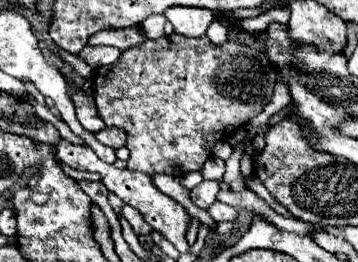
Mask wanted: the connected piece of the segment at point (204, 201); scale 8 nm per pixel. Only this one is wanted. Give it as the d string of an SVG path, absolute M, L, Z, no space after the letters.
M202 181L198 187L194 187L190 191L190 197L192 201L200 207L200 209L208 209L214 201L216 201L216 193L218 193L218 187L220 181Z

